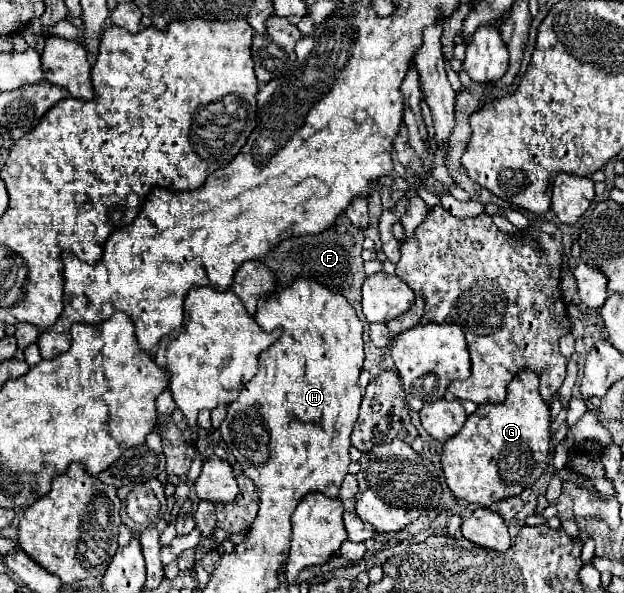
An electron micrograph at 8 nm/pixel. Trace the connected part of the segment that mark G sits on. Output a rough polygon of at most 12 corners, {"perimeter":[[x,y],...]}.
{"perimeter":[[521,370],[443,446],[455,498],[487,508],[549,466],[551,410]]}

